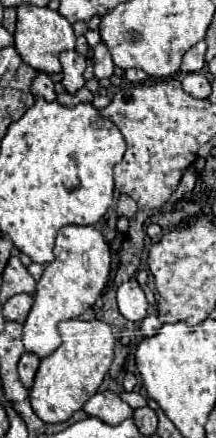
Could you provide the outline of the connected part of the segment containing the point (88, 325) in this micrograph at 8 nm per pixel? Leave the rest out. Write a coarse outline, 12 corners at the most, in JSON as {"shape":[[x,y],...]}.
{"shape":[[101,320],[59,322],[31,406],[65,422],[97,392],[115,338]]}

